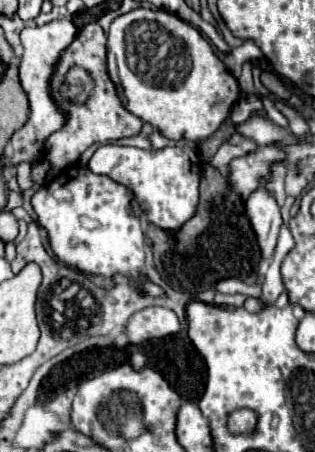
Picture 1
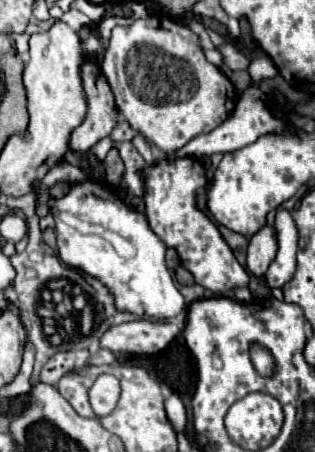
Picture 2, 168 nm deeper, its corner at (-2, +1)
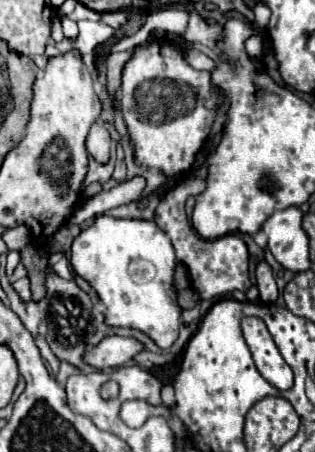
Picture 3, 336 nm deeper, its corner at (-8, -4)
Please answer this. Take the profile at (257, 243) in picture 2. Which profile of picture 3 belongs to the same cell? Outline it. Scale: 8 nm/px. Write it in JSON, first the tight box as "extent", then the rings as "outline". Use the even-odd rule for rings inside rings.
{"extent":[256,261,279,303],"outline":[[[260,261],[256,267],[256,283],[258,283],[260,299],[264,303],[274,303],[278,299],[279,290],[276,287],[276,279],[274,279],[272,267],[266,261]]]}

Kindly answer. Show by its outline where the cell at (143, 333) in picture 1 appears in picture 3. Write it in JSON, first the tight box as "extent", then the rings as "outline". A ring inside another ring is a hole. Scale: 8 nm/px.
{"extent":[84,337,144,369],"outline":[[[106,337],[94,349],[90,349],[84,359],[94,369],[114,369],[130,361],[134,355],[144,351],[144,345],[134,337]]]}

